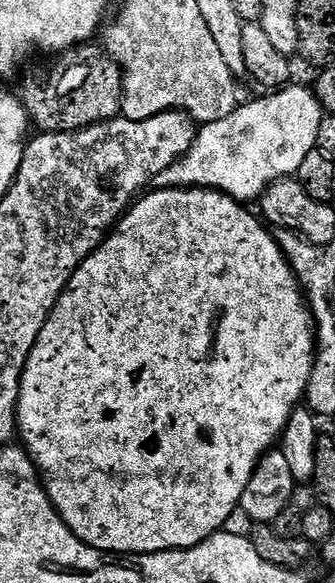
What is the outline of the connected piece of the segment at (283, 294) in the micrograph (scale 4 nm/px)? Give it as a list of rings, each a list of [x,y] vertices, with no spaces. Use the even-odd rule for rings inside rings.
[[[161,188],[149,191],[144,195],[141,195],[129,207],[128,211],[120,217],[111,235],[95,252],[91,252],[80,263],[76,273],[68,279],[68,285],[64,287],[64,292],[58,298],[54,310],[46,318],[46,326],[42,326],[42,330],[34,342],[34,350],[30,350],[30,358],[26,362],[22,374],[20,397],[16,399],[16,426],[19,439],[21,441],[24,439],[22,447],[28,453],[28,457],[32,459],[32,463],[36,465],[36,471],[40,474],[44,489],[48,492],[50,502],[58,510],[62,522],[66,522],[69,530],[82,542],[86,542],[92,548],[97,548],[99,552],[109,554],[173,552],[176,548],[192,548],[196,544],[201,544],[203,540],[210,538],[216,532],[221,531],[227,525],[224,523],[231,518],[232,511],[237,511],[243,491],[246,490],[251,476],[256,474],[257,464],[261,457],[281,439],[284,435],[284,429],[292,423],[292,413],[301,407],[308,392],[308,383],[312,377],[312,366],[316,362],[318,348],[314,339],[314,317],[306,303],[305,293],[301,289],[299,280],[296,279],[295,272],[288,265],[288,260],[284,257],[284,251],[276,244],[275,235],[265,227],[259,215],[256,215],[257,217],[251,216],[244,209],[247,207],[241,201],[234,200],[231,196],[224,192],[218,192],[214,188]]]

